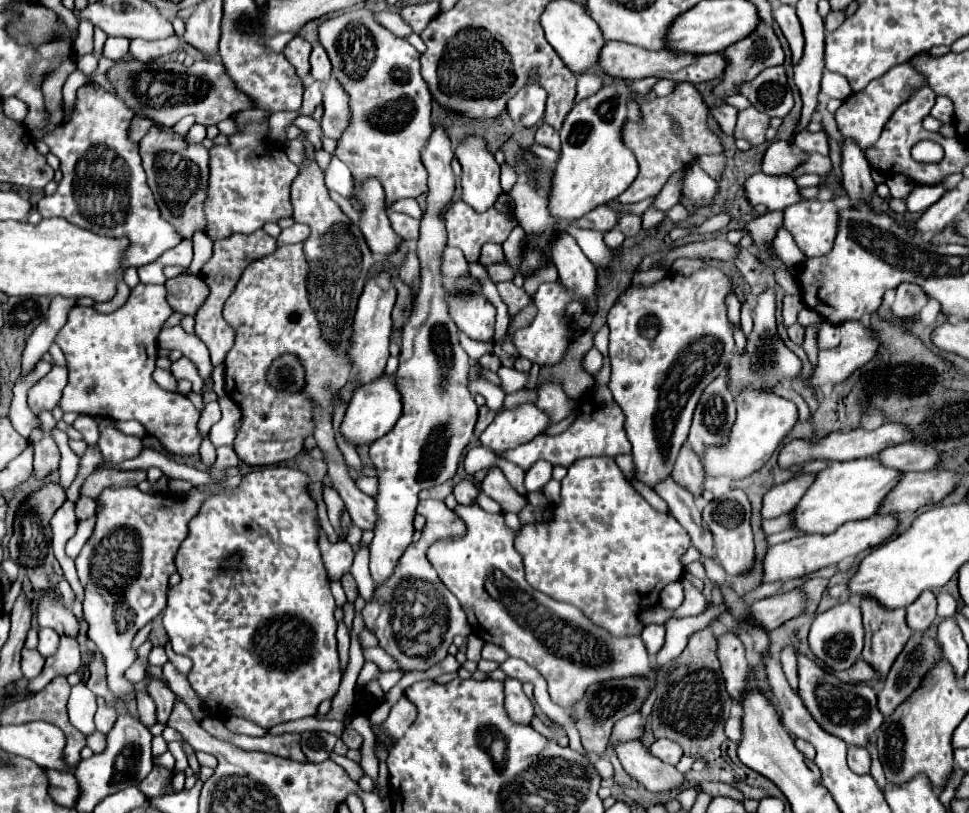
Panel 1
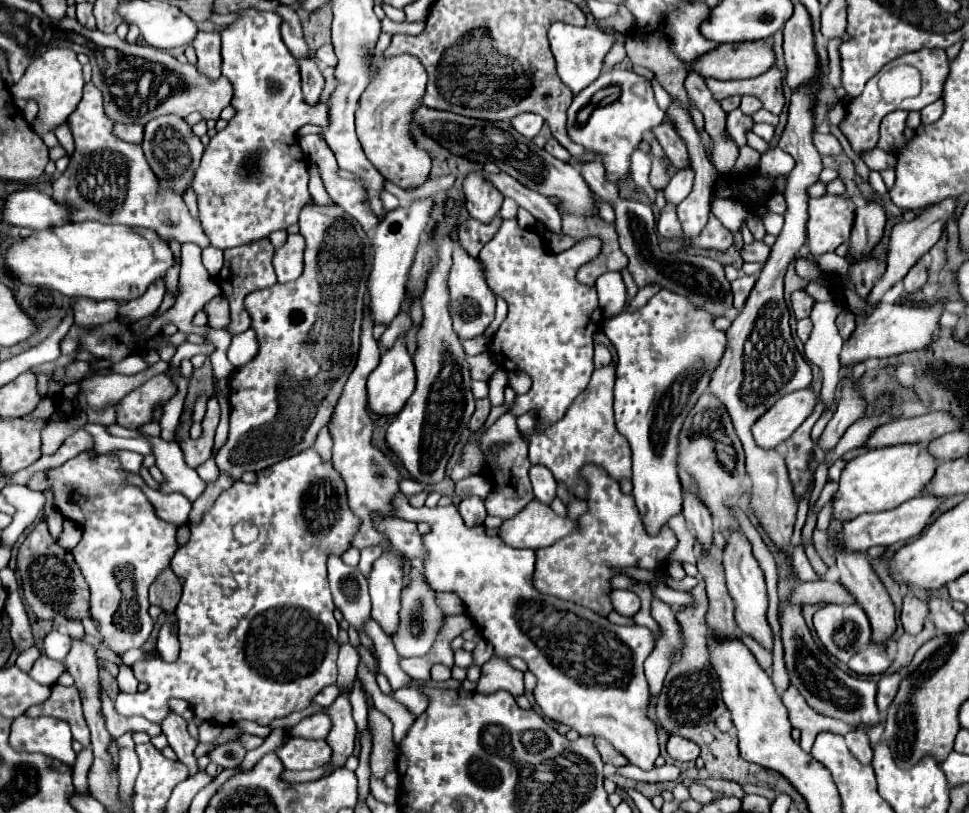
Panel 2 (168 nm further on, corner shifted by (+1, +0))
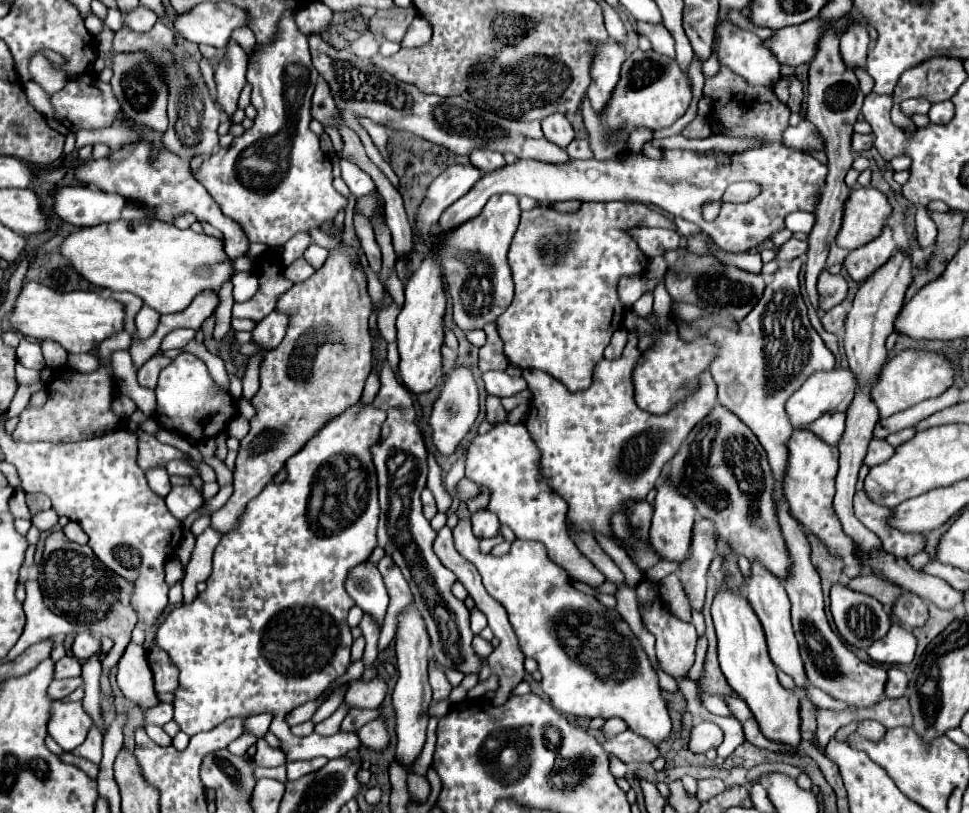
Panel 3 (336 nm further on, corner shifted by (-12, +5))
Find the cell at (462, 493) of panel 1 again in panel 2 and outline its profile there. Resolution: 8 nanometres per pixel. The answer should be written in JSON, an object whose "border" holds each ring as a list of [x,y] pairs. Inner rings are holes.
{"border":[[[470,496],[470,498],[466,498],[466,500],[462,500],[458,504],[458,510],[460,510],[460,516],[464,518],[464,524],[468,528],[474,528],[474,526],[482,526],[484,524],[486,510],[484,510],[484,500],[482,498]]]}

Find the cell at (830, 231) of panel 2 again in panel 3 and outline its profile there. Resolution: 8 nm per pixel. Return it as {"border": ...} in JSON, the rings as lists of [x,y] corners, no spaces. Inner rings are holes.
{"border":[[[873,187],[853,189],[849,201],[845,201],[845,217],[835,243],[841,249],[853,251],[873,241],[881,233],[889,213],[891,205],[881,191]]]}

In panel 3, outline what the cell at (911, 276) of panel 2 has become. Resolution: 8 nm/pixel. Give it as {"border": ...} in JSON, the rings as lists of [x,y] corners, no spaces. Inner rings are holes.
{"border":[[[925,207],[917,209],[917,243],[919,243],[919,247],[921,249],[933,247],[935,239],[937,239],[937,229],[935,229],[935,223],[929,219],[927,209]]]}

